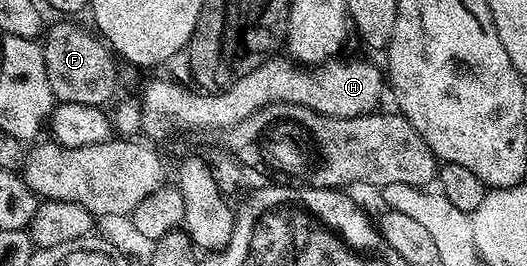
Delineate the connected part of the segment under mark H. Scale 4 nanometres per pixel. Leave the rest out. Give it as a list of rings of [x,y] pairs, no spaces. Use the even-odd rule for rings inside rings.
[[[277,54],[264,60],[251,70],[251,74],[239,78],[239,82],[223,92],[191,92],[173,80],[149,80],[141,92],[141,104],[137,100],[116,101],[117,109],[112,109],[111,123],[121,134],[137,134],[133,132],[142,128],[149,136],[169,136],[176,128],[185,132],[197,132],[200,128],[234,128],[243,118],[272,104],[298,104],[345,119],[376,113],[382,107],[381,99],[384,96],[386,99],[387,76],[380,63],[337,58],[331,66],[298,66],[292,59],[282,56]]]

